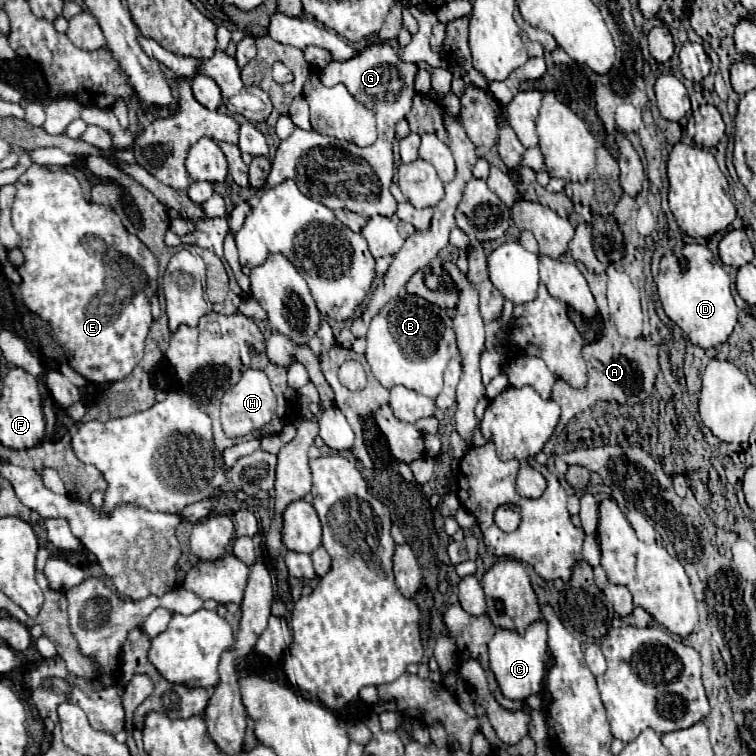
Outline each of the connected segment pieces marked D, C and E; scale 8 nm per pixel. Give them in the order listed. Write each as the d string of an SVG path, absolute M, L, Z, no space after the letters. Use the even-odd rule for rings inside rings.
M688 244L682 250L668 252L660 262L656 286L658 286L658 298L664 306L664 312L668 314L668 318L674 324L678 324L682 328L682 332L688 336L688 340L694 346L714 348L714 346L726 342L726 338L732 334L732 330L736 326L738 310L736 310L734 298L732 298L732 292L730 292L730 276L724 272L722 264L714 258L714 254L706 246Z
M544 620L530 624L524 634L500 628L496 636L490 640L488 652L490 652L490 670L494 672L496 682L508 700L526 700L532 694L540 694L546 676L544 660L548 652Z
M32 164L32 166L16 180L14 186L16 186L16 198L14 198L14 206L12 206L12 224L14 224L16 232L18 232L20 238L22 238L20 250L22 250L22 254L24 254L24 264L18 268L18 274L20 274L20 278L22 278L22 282L20 282L20 294L22 294L24 304L26 304L32 312L36 312L36 314L42 316L44 320L48 320L48 324L50 324L50 328L52 328L52 332L54 332L58 344L62 346L62 350L64 350L64 354L66 354L66 358L68 358L68 364L70 364L78 374L82 374L86 380L90 380L90 382L118 382L118 380L126 378L126 376L134 370L134 366L142 360L144 340L146 340L148 330L150 330L150 326L152 326L150 296L154 296L156 290L158 290L158 282L156 282L156 280L158 280L158 262L156 262L154 254L152 254L136 236L132 236L132 234L124 228L120 216L118 216L112 208L108 208L108 206L104 206L104 204L94 204L94 202L84 200L78 180L76 180L72 174L68 174L68 172L52 172L52 170L48 170L46 166ZM116 252L120 252L120 256L122 256L122 280L120 280L120 264L118 264L120 260L116 260Z

